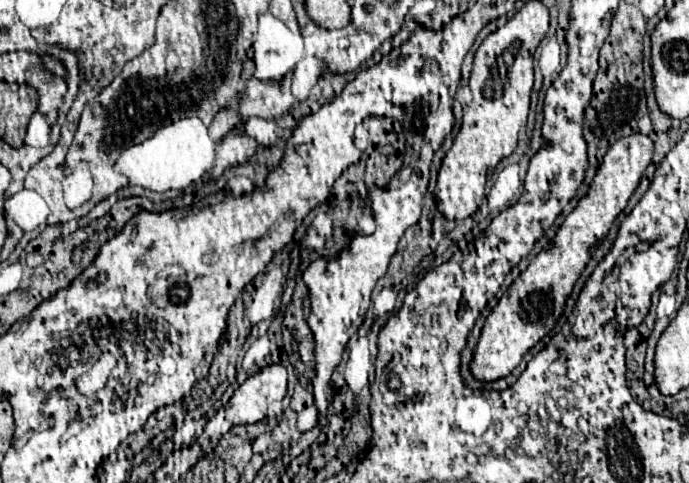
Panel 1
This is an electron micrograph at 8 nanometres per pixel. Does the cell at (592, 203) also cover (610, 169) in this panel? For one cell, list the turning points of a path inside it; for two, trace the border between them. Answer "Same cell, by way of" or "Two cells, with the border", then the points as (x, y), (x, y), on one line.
Same cell, by way of (598, 184)

